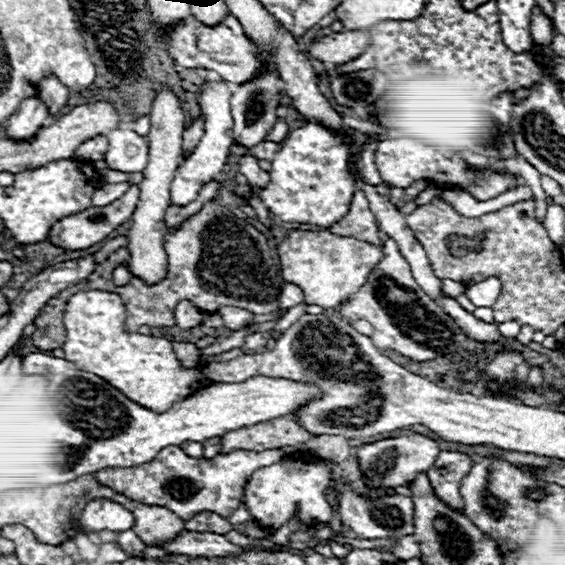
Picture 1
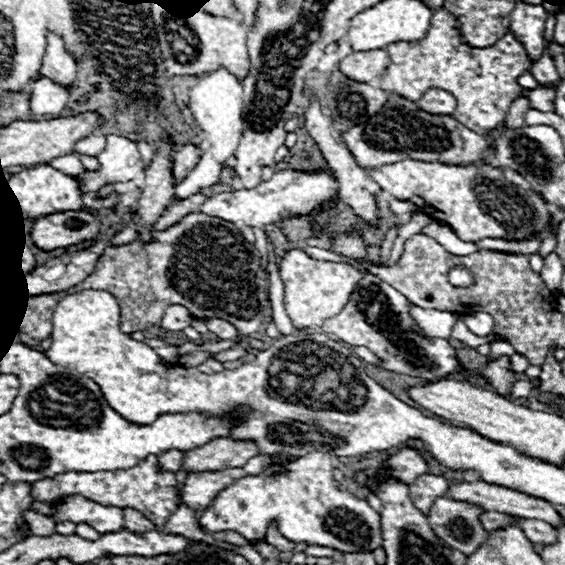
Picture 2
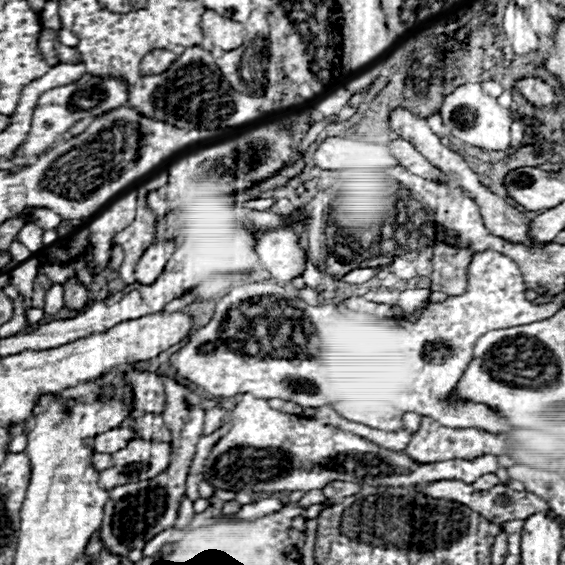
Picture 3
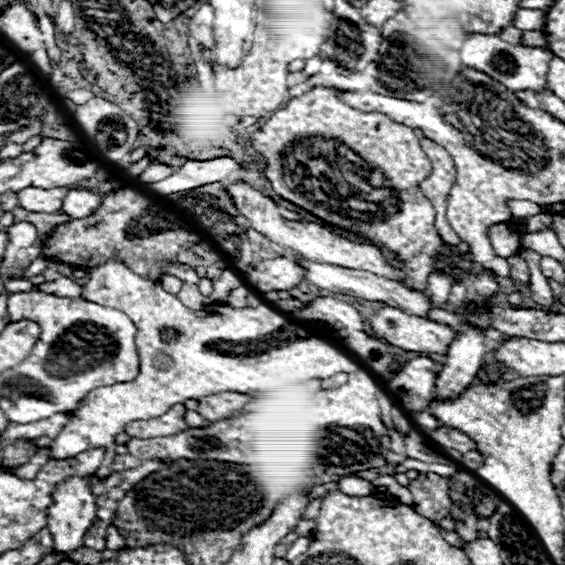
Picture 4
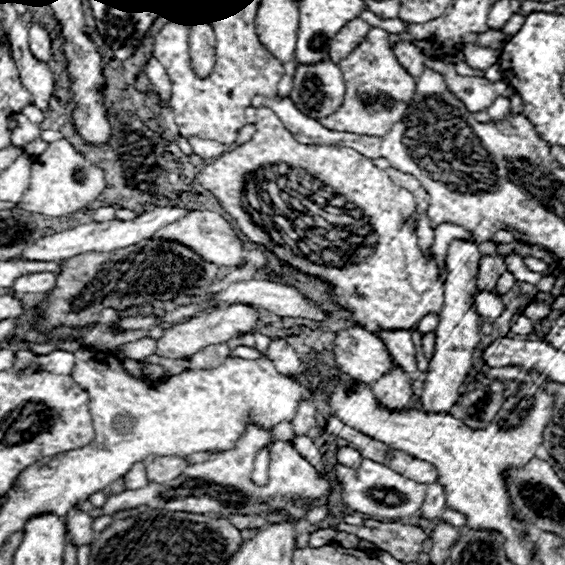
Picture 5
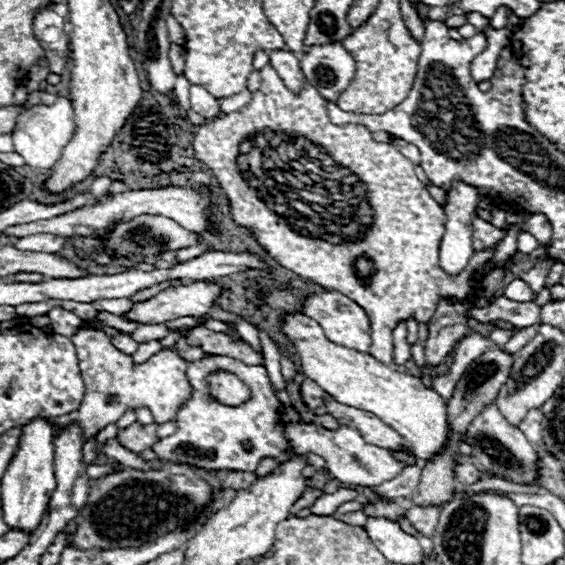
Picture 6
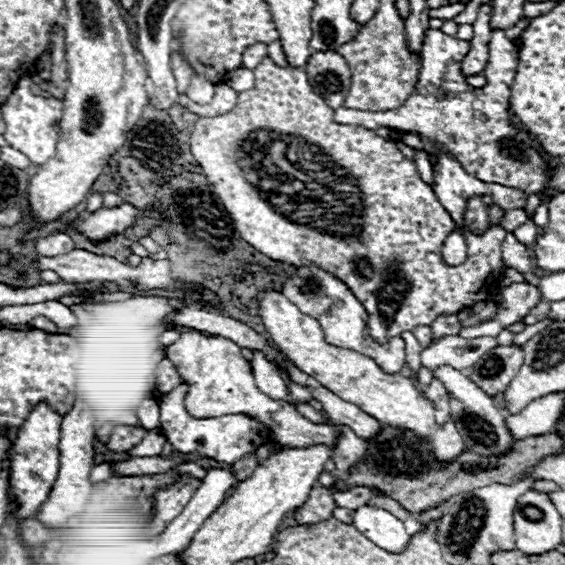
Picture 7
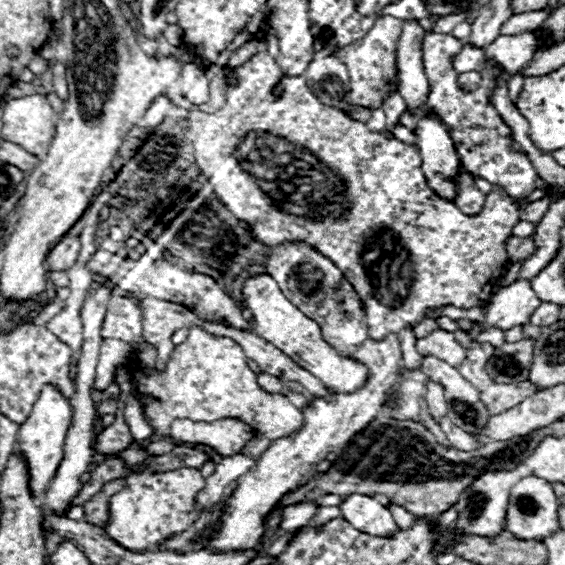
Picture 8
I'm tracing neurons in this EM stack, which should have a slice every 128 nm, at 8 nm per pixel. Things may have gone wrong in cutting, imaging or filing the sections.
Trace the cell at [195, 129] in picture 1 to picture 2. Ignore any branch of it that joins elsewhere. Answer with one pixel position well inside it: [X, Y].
[187, 158]

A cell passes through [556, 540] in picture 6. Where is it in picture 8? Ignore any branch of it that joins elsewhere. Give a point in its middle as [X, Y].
[532, 513]

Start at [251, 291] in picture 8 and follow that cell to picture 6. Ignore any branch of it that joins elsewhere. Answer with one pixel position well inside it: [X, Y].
[406, 404]

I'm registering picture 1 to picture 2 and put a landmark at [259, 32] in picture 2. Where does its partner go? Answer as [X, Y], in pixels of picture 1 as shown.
[246, 19]

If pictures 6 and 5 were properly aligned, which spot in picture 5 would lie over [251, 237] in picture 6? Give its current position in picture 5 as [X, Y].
[252, 270]

